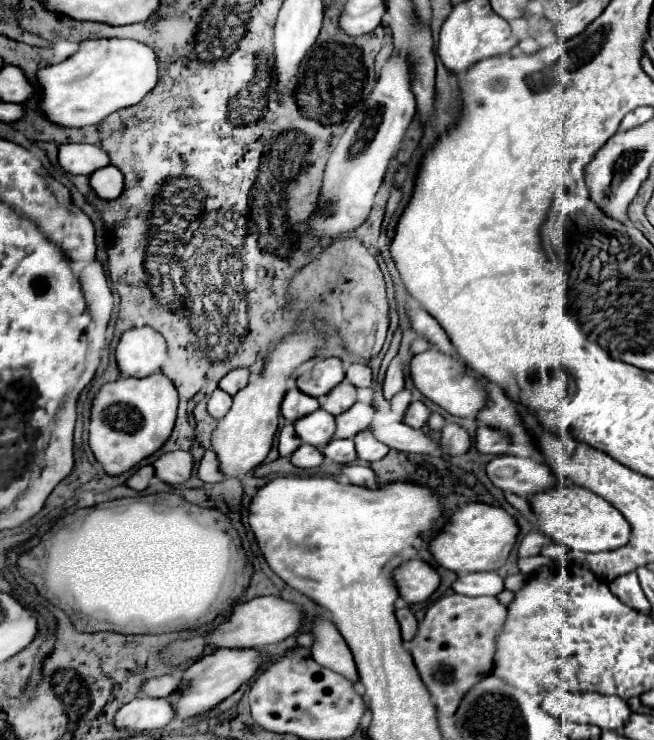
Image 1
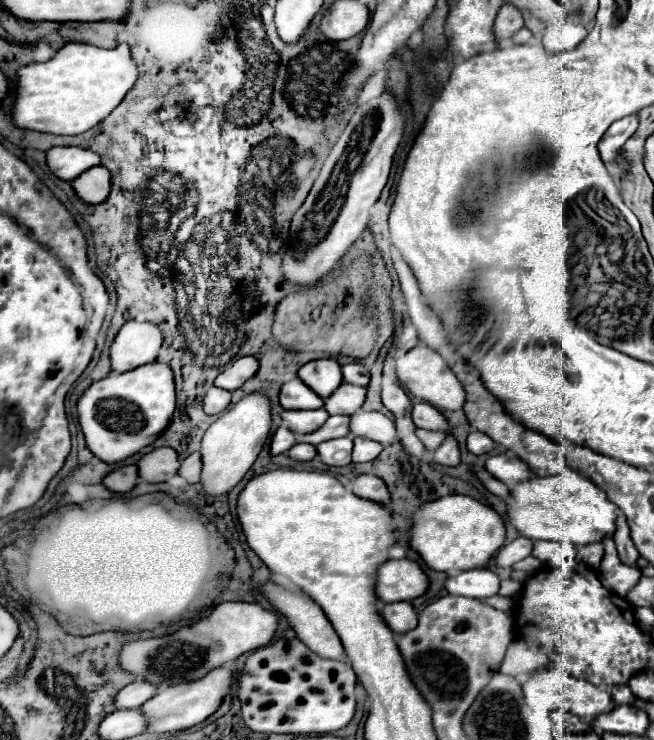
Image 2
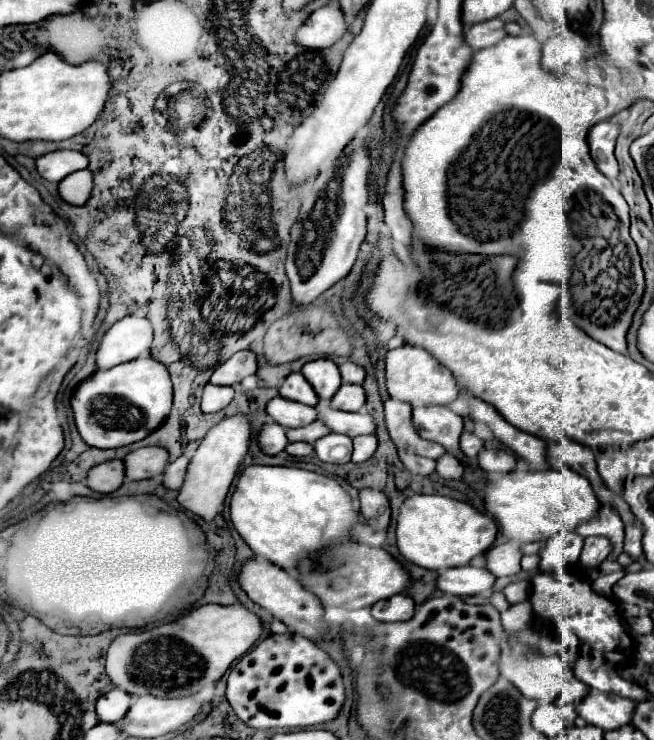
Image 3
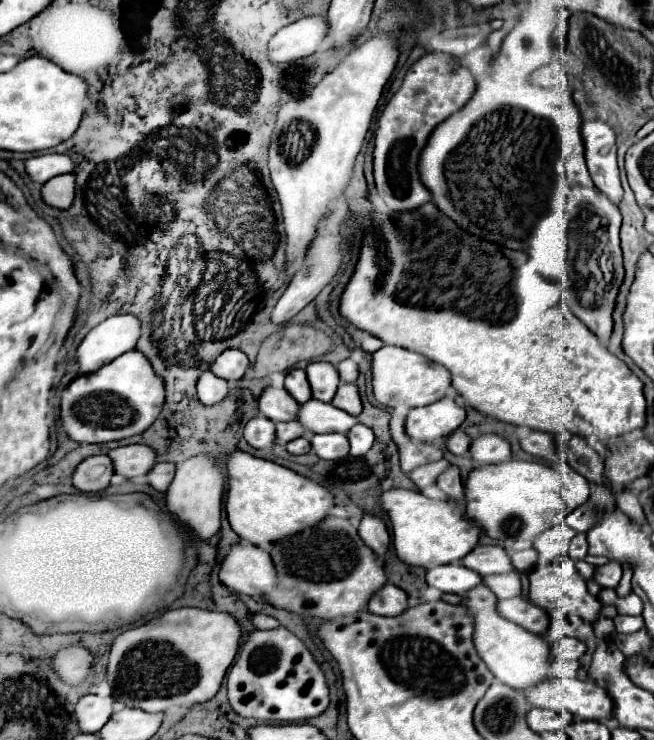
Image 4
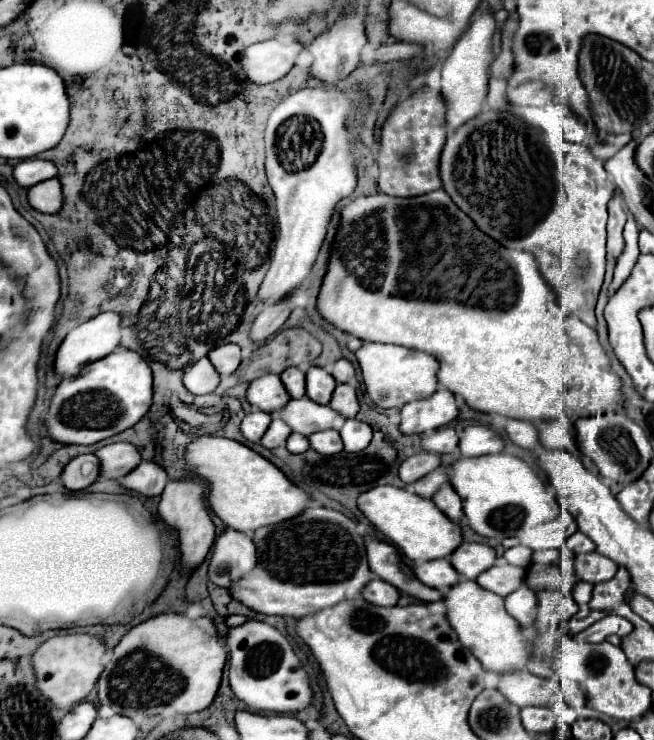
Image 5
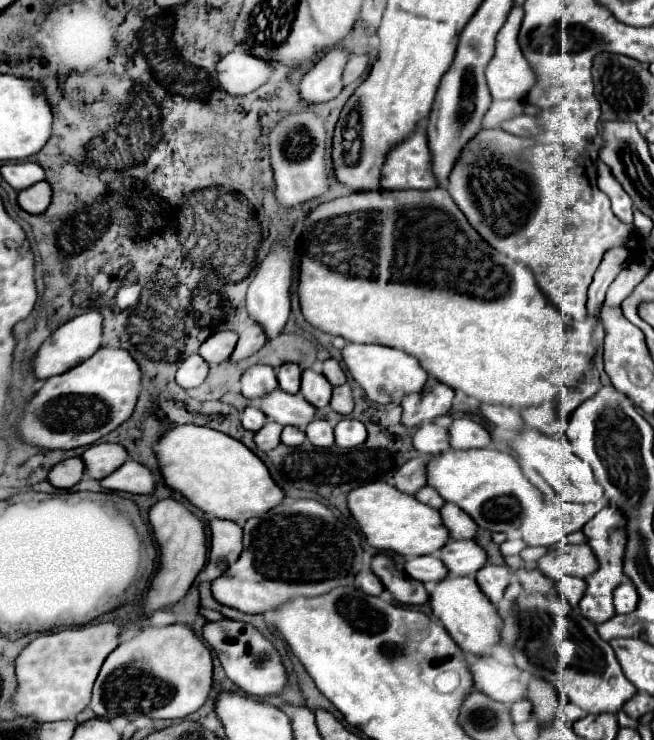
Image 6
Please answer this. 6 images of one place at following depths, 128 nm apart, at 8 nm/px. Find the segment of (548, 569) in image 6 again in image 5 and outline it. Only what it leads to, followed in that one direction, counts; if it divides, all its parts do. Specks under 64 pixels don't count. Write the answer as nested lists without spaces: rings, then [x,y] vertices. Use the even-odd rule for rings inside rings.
[[[588,552],[588,554],[576,554],[574,558],[572,558],[572,570],[574,570],[574,574],[580,578],[580,580],[584,580],[584,582],[590,582],[590,584],[598,584],[598,582],[606,582],[606,580],[610,580],[614,574],[616,574],[616,570],[618,570],[618,566],[612,562],[612,560],[608,560],[606,556],[600,556],[598,552]]]

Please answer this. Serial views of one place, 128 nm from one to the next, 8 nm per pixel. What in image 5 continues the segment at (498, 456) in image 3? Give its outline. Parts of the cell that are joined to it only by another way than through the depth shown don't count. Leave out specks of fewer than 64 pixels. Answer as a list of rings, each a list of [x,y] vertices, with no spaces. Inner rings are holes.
[[[466,426],[460,434],[458,450],[462,456],[484,456],[502,452],[502,438],[488,426]]]

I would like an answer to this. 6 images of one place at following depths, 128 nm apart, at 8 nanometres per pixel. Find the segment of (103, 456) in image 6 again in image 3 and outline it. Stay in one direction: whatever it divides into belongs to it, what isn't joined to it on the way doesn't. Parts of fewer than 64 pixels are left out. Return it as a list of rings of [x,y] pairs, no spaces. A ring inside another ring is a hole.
[[[146,446],[132,450],[124,458],[124,470],[128,480],[144,480],[164,472],[168,464],[168,452],[160,446]]]

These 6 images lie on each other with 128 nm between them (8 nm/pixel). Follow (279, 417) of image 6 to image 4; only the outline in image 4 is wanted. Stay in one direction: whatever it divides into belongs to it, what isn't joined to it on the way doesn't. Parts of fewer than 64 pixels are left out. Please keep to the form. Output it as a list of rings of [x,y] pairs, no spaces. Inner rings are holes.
[[[308,400],[300,404],[296,420],[308,428],[308,434],[324,434],[324,432],[342,432],[346,434],[348,428],[356,424],[356,418],[348,412],[340,412],[332,404],[320,400]]]

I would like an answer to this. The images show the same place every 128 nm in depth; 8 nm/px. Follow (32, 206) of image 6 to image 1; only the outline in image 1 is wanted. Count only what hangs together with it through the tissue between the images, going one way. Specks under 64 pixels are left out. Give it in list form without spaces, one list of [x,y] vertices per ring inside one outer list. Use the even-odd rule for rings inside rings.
[[[104,166],[90,174],[90,188],[102,200],[114,200],[124,188],[124,176],[116,166]]]

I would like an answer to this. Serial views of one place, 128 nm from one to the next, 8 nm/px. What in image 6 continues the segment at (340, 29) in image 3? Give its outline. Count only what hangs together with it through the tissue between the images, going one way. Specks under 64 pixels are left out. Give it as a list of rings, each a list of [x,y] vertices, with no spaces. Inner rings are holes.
[[[240,46],[216,64],[216,82],[226,94],[240,96],[262,86],[272,70],[270,62],[250,56],[248,48]]]

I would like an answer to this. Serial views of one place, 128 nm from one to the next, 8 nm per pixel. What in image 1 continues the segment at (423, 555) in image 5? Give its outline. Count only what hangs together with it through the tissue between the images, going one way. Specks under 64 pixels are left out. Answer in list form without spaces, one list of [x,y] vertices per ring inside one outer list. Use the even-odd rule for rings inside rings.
[[[466,502],[458,504],[448,524],[430,540],[430,554],[438,562],[438,566],[452,572],[498,570],[514,548],[516,536],[516,520],[504,508],[482,502]]]

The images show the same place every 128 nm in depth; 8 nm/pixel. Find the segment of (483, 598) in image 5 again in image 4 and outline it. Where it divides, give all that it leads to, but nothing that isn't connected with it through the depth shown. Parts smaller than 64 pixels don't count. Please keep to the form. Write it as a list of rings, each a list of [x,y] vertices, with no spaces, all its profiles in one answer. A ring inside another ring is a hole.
[[[478,584],[476,588],[464,592],[462,598],[464,598],[462,600],[464,608],[468,608],[468,616],[472,616],[472,620],[474,620],[474,638],[472,640],[474,640],[476,652],[484,660],[488,670],[502,684],[508,684],[510,688],[516,688],[516,690],[524,690],[524,688],[530,688],[530,686],[550,678],[550,664],[548,664],[550,644],[542,636],[532,634],[532,632],[524,630],[522,626],[502,618],[496,610],[498,598],[494,596],[494,592],[490,588],[486,588],[484,584]]]

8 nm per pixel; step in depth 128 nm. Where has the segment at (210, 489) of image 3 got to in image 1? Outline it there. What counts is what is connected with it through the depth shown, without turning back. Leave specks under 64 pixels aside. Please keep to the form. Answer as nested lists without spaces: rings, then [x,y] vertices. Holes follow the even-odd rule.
[[[298,332],[286,336],[270,352],[260,380],[248,384],[244,390],[240,390],[234,396],[232,408],[212,432],[212,450],[216,452],[220,472],[226,478],[236,478],[240,474],[246,474],[266,458],[278,428],[278,414],[280,414],[282,398],[286,394],[286,380],[296,372],[298,366],[308,364],[320,346],[322,346],[322,338],[312,332]]]

